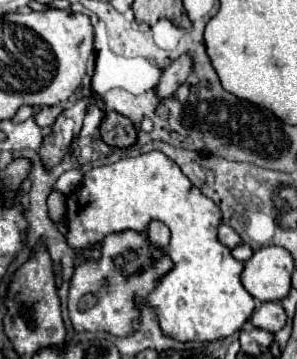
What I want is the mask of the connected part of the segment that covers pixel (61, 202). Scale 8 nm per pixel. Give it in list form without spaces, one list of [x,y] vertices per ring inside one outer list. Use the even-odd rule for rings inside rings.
[[[51,191],[47,207],[49,207],[49,219],[53,221],[53,225],[57,225],[65,215],[65,197],[59,191]]]

